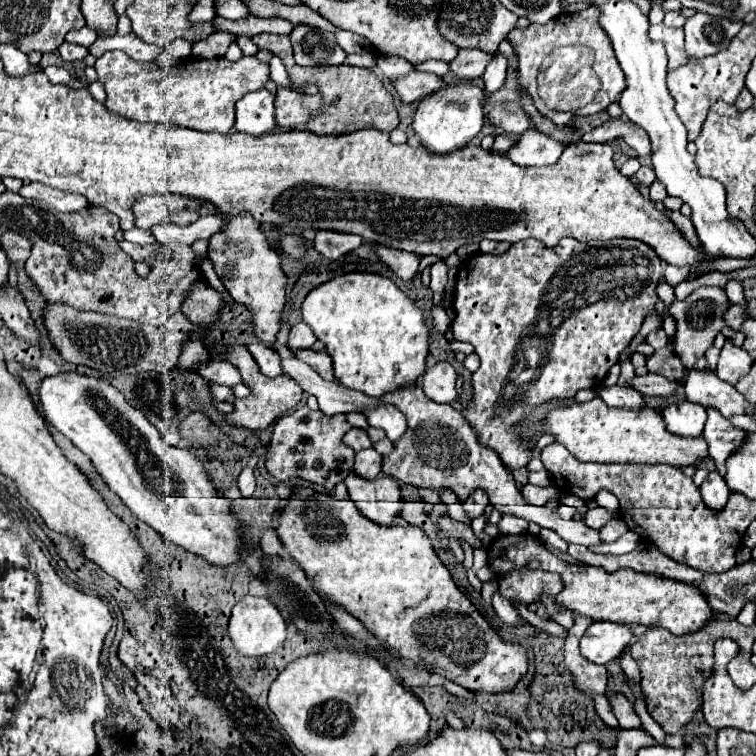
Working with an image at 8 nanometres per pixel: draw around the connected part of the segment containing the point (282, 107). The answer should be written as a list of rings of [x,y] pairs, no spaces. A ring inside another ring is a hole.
[[[280,89],[276,91],[276,125],[282,129],[294,129],[298,125],[306,125],[308,119],[322,113],[322,97],[318,95],[302,95],[296,91]]]

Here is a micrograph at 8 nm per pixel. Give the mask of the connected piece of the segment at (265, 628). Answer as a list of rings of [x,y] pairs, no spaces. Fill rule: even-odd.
[[[246,595],[232,609],[228,635],[232,637],[232,643],[240,653],[244,653],[248,657],[268,655],[268,653],[272,653],[274,649],[278,649],[284,643],[284,639],[286,639],[286,623],[284,623],[282,615],[278,613],[278,609],[274,607],[274,603],[270,599]]]

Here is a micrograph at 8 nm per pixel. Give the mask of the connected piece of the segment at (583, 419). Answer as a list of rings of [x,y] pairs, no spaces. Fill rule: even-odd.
[[[600,397],[588,403],[576,403],[570,407],[556,407],[550,411],[544,425],[546,433],[556,435],[576,459],[592,463],[638,463],[658,465],[666,463],[672,467],[694,467],[696,461],[710,457],[704,437],[678,437],[666,429],[662,415],[654,409],[644,407],[642,411],[608,407]]]

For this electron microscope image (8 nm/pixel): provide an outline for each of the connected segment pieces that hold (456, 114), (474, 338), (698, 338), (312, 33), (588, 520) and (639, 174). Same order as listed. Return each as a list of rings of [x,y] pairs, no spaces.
[[[458,81],[448,83],[442,89],[430,93],[416,109],[414,115],[414,131],[420,137],[420,141],[436,153],[450,153],[460,147],[464,147],[466,141],[474,139],[476,133],[484,125],[484,89],[480,89],[474,81]]]
[[[524,239],[512,243],[502,255],[478,253],[476,259],[470,255],[460,261],[452,293],[456,311],[452,333],[456,341],[474,345],[480,357],[480,367],[472,373],[472,399],[464,417],[480,443],[494,449],[510,473],[526,467],[532,459],[532,441],[530,437],[522,437],[524,431],[520,427],[528,421],[534,407],[554,399],[572,399],[576,391],[596,387],[604,381],[610,367],[618,361],[618,353],[640,331],[644,317],[654,313],[660,275],[662,261],[656,253],[642,241],[628,239],[586,245],[586,249],[576,239],[562,239],[556,247]]]
[[[698,287],[684,301],[672,301],[668,313],[676,321],[676,333],[672,337],[672,349],[680,357],[684,369],[692,369],[694,361],[704,357],[706,349],[714,343],[714,337],[724,327],[724,311],[730,307],[724,289],[720,287]]]
[[[296,25],[290,33],[290,41],[298,65],[342,65],[346,59],[346,53],[336,43],[334,33],[316,27]]]
[[[598,507],[598,509],[590,509],[586,515],[584,515],[584,523],[590,527],[590,529],[596,529],[600,531],[614,515],[610,511],[606,511],[604,507]]]
[[[640,167],[640,169],[634,173],[634,177],[630,177],[630,181],[632,181],[634,187],[640,187],[640,185],[650,187],[650,185],[654,183],[654,173],[652,173],[650,167]]]

